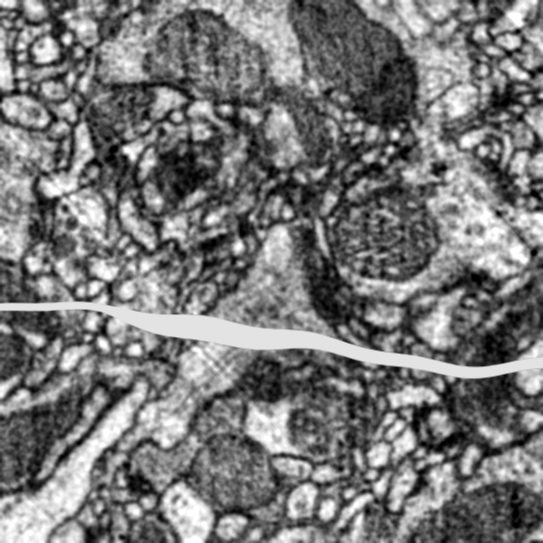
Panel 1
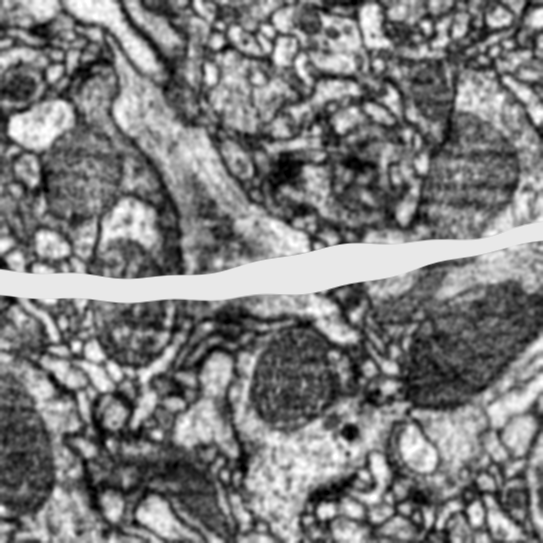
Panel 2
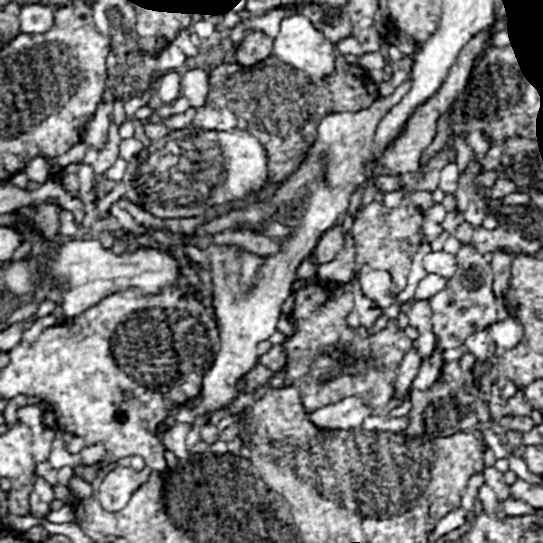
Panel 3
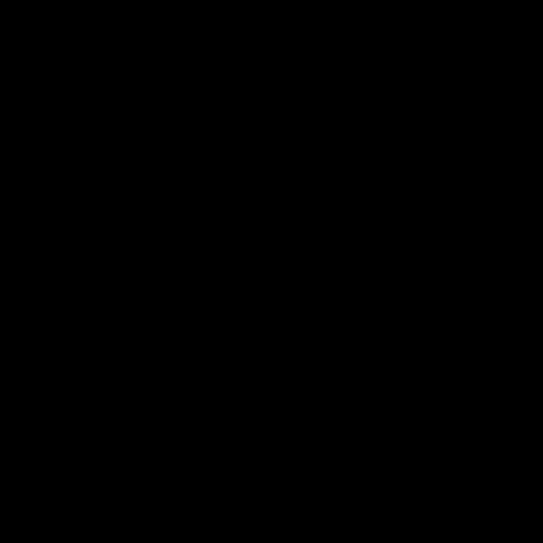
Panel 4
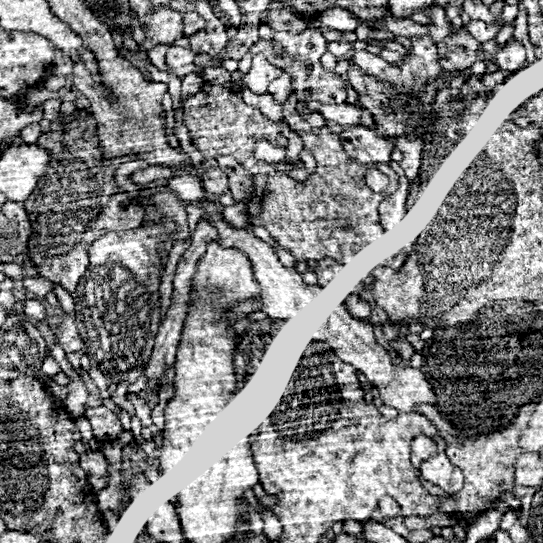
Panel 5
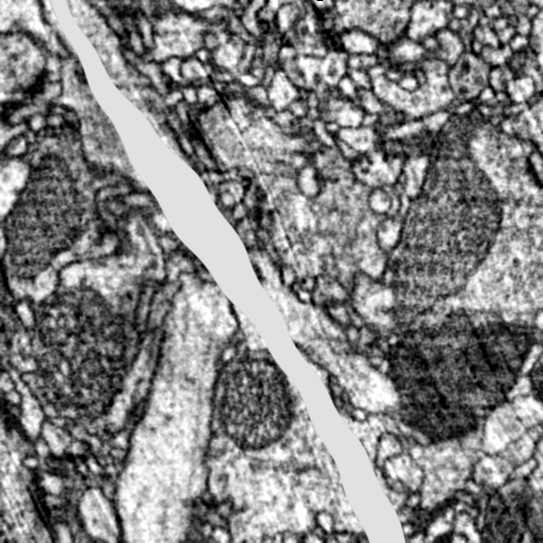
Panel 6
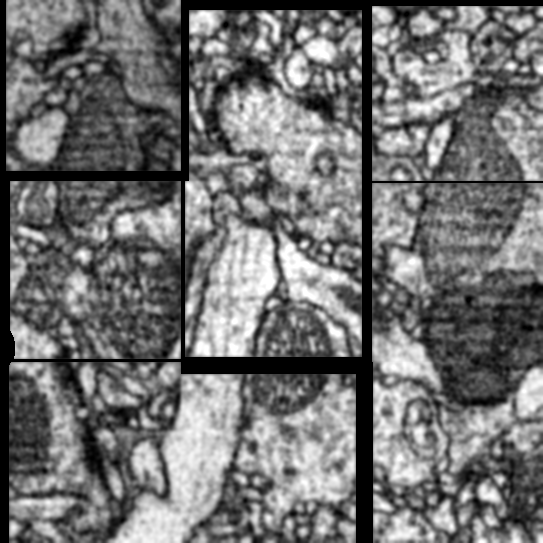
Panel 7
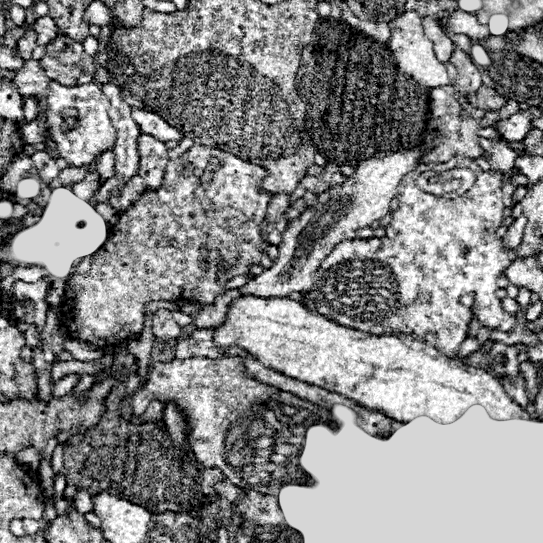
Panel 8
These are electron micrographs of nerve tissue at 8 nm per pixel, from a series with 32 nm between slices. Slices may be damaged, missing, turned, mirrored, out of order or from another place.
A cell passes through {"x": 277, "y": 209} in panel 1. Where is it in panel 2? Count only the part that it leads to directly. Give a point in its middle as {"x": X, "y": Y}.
{"x": 331, "y": 236}

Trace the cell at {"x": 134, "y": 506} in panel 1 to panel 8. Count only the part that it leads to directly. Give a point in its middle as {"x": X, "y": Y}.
{"x": 84, "y": 501}

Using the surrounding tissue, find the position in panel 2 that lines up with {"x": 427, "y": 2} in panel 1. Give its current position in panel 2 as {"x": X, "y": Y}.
{"x": 517, "y": 425}

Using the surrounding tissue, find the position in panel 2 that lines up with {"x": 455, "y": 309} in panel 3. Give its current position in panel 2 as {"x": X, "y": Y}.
{"x": 334, "y": 52}

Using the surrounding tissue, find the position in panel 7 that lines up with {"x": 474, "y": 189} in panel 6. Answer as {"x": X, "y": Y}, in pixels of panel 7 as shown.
{"x": 496, "y": 161}

